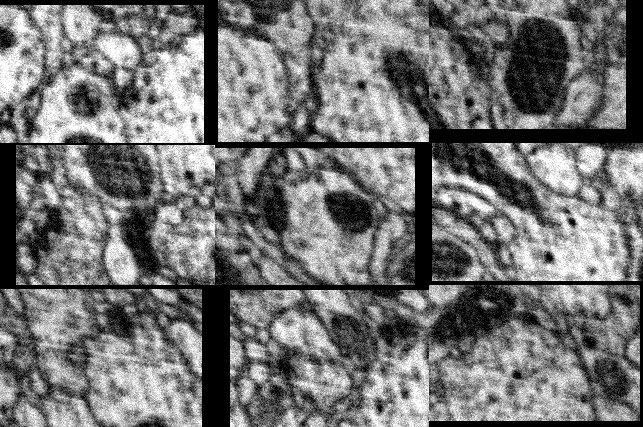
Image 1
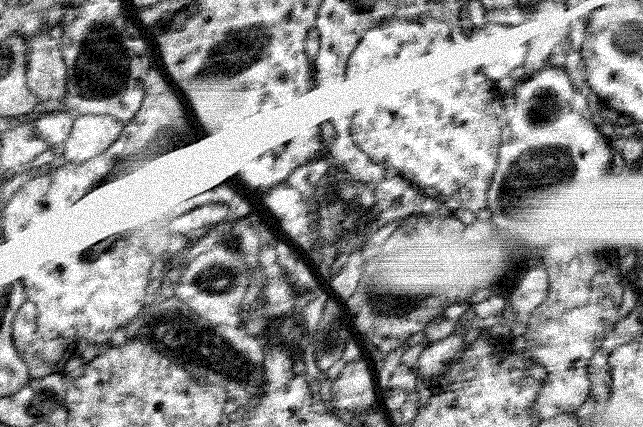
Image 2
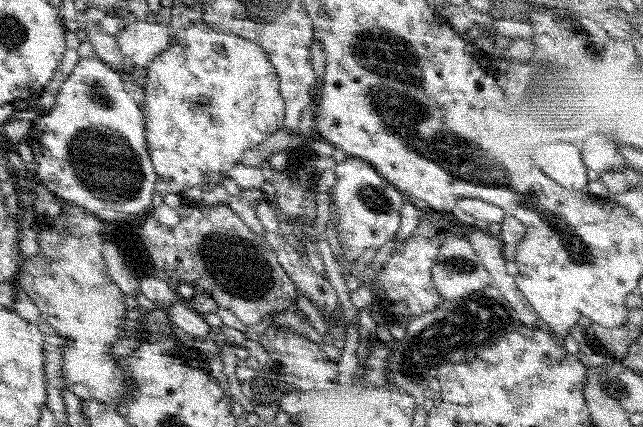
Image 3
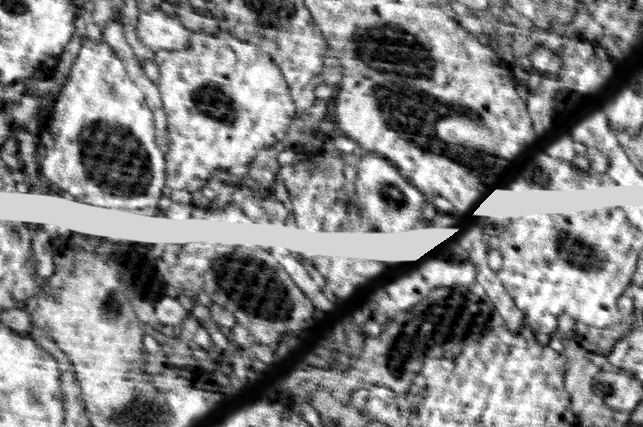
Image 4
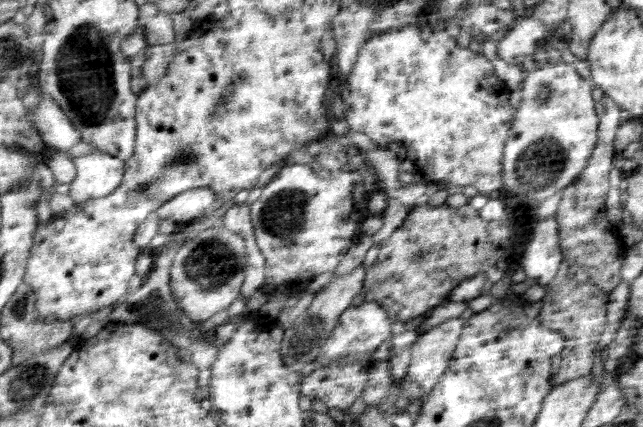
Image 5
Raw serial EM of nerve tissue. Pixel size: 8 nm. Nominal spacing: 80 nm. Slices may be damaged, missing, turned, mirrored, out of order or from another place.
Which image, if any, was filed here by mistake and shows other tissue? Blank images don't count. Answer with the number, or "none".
none

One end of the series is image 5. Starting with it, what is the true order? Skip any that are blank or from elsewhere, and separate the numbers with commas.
5, 1, 2, 3, 4

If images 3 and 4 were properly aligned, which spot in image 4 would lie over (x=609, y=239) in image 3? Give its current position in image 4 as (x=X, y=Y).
(x=593, y=236)

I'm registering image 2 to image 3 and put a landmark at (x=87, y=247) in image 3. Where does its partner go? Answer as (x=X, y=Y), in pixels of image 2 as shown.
(x=556, y=275)

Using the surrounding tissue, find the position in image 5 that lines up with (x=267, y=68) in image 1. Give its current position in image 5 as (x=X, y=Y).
(x=378, y=69)

